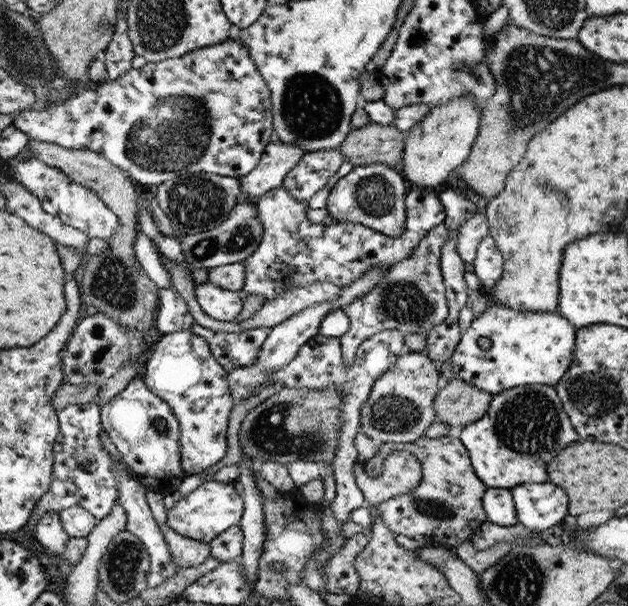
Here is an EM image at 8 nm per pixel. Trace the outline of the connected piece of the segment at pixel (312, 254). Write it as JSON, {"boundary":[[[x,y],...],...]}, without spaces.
{"boundary":[[[277,187],[260,195],[255,205],[258,209],[258,218],[262,221],[264,234],[258,243],[257,249],[241,263],[245,266],[244,290],[253,295],[265,297],[265,301],[271,301],[283,295],[288,289],[298,285],[310,285],[316,281],[328,281],[333,285],[345,287],[357,281],[372,265],[384,265],[390,267],[399,263],[409,255],[412,255],[414,247],[425,237],[430,229],[437,227],[446,220],[446,211],[440,198],[426,188],[411,190],[404,199],[406,209],[406,228],[401,235],[388,236],[362,223],[343,222],[333,224],[320,224],[312,222],[306,214],[304,202],[297,201],[287,193],[284,187]]]}

